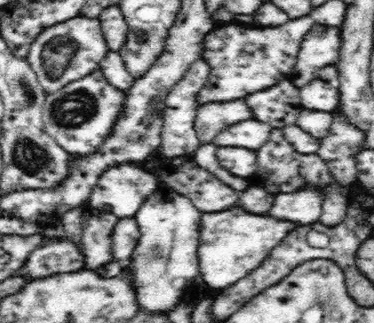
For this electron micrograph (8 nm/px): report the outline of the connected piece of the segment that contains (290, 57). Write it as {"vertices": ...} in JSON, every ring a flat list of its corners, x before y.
{"vertices":[[311,16,289,19,283,26,251,27,238,21,215,26,211,36,205,38,205,48,201,58,211,67,207,84,197,94,199,104,207,102,229,102,244,99,247,95,265,88,271,88,287,78,287,74,295,66,299,52,299,44,303,36,316,24]]}

